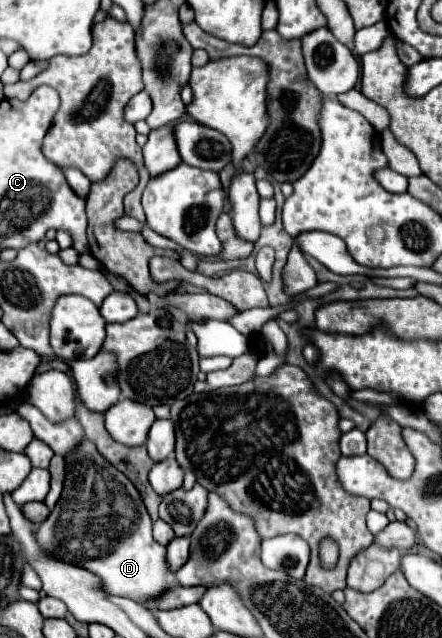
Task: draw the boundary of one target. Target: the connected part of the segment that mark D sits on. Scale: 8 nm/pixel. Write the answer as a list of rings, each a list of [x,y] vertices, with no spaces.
[[[83,440],[73,450],[65,454],[65,484],[59,502],[51,510],[45,522],[41,522],[35,530],[35,540],[39,546],[61,562],[83,566],[91,574],[99,576],[103,582],[101,588],[105,594],[127,596],[131,600],[143,602],[159,596],[169,588],[169,568],[165,562],[165,546],[159,546],[151,536],[151,518],[143,506],[143,500],[137,488],[129,482],[123,472],[119,472],[113,464],[109,464],[95,448],[93,442]]]

